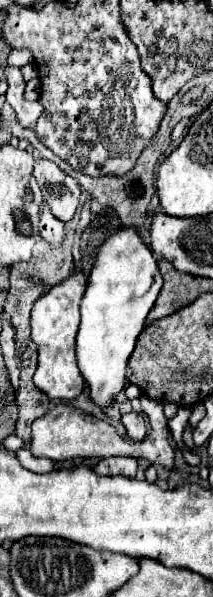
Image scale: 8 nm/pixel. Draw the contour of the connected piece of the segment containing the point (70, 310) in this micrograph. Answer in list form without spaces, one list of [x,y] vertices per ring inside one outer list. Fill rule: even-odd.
[[[73,270],[67,280],[63,280],[59,286],[51,288],[45,296],[41,296],[31,312],[31,340],[37,344],[37,352],[39,352],[39,364],[33,382],[51,400],[55,398],[73,400],[85,390],[75,360],[75,336],[81,320],[79,304],[85,294],[85,288],[87,288],[85,276],[79,270]]]

